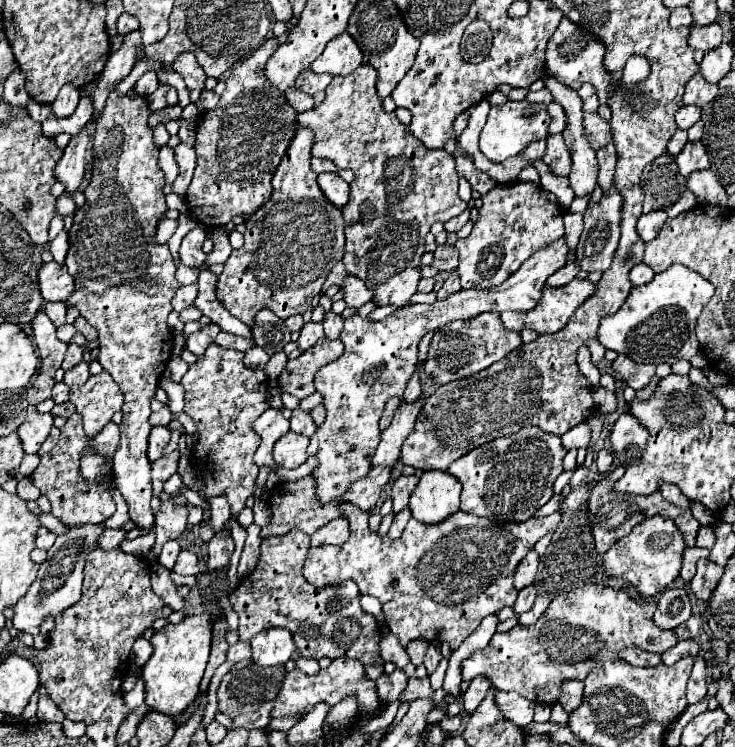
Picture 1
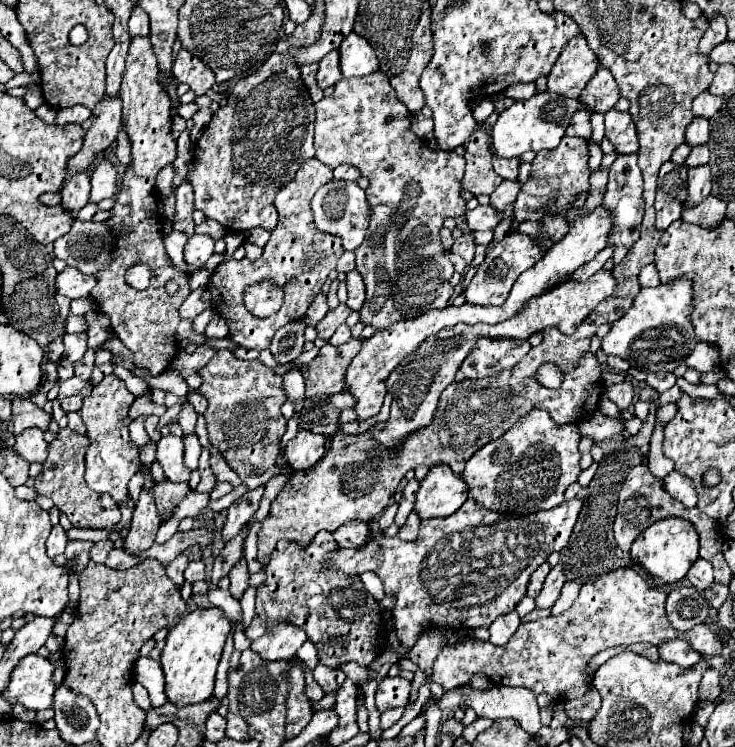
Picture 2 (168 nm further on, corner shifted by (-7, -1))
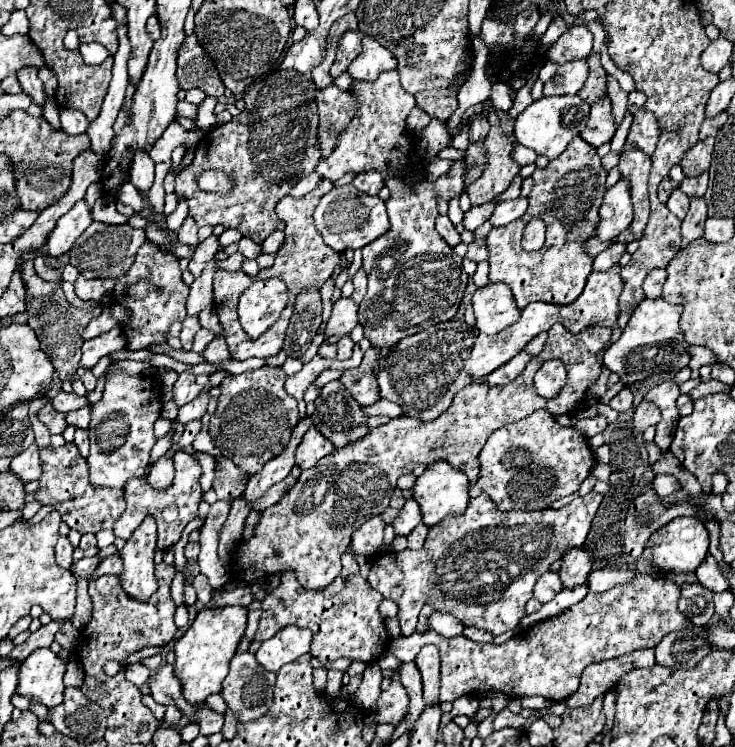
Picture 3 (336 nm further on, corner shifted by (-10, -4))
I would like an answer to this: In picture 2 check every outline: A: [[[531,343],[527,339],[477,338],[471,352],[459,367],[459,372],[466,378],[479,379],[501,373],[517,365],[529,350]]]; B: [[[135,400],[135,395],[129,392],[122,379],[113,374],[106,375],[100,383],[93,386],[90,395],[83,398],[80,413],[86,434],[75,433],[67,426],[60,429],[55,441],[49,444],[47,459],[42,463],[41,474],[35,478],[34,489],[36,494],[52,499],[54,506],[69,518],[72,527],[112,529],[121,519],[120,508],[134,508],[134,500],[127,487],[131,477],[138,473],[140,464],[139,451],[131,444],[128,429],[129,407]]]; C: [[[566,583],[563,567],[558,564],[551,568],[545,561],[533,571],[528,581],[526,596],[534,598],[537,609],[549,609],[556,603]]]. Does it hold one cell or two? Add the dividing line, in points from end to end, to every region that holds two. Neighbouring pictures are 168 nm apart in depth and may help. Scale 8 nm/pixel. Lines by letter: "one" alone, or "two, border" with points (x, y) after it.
A: one
B: two, border (86, 433), (89, 443), (84, 455), (84, 480), (93, 490), (107, 493), (120, 507)
C: two, border (551, 568), (542, 583), (534, 598)

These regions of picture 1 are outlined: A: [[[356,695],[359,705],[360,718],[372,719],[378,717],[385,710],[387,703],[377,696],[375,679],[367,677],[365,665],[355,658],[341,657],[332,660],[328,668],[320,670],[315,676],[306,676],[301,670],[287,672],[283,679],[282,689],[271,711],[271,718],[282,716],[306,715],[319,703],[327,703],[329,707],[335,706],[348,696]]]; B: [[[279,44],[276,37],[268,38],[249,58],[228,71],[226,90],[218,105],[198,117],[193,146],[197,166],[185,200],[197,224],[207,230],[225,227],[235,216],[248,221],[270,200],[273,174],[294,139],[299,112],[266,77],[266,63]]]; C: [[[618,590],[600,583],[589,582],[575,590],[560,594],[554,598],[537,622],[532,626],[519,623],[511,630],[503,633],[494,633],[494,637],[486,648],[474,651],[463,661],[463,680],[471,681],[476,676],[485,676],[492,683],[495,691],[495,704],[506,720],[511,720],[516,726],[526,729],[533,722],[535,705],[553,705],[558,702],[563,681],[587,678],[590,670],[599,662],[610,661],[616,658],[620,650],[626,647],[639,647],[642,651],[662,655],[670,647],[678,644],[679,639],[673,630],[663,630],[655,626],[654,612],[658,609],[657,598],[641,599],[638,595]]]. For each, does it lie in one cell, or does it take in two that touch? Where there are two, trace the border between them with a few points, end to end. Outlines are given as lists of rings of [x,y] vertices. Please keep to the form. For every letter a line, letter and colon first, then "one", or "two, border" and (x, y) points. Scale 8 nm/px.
A: one
B: one
C: two, border (497, 690), (517, 691), (523, 697), (536, 703)

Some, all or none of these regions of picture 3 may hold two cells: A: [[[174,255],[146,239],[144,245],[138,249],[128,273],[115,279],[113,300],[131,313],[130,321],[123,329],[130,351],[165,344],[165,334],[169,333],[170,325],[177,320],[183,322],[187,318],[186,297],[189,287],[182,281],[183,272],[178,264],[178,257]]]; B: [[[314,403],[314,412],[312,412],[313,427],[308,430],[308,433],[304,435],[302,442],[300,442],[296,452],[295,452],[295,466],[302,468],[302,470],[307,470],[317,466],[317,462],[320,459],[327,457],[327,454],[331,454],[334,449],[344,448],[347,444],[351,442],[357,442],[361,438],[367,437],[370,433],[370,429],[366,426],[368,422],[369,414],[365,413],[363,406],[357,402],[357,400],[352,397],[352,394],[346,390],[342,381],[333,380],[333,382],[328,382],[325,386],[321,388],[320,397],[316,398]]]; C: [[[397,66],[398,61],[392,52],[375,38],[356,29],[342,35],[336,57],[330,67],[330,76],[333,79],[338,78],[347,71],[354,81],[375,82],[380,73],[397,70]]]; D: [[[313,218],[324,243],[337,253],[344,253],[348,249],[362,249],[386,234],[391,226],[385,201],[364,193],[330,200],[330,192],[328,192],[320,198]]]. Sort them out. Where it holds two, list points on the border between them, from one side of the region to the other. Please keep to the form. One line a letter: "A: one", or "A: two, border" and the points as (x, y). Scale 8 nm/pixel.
A: one
B: two, border (313, 427), (325, 437), (335, 448)
C: two, border (365, 35), (361, 41), (361, 51), (349, 63), (347, 71)
D: one

